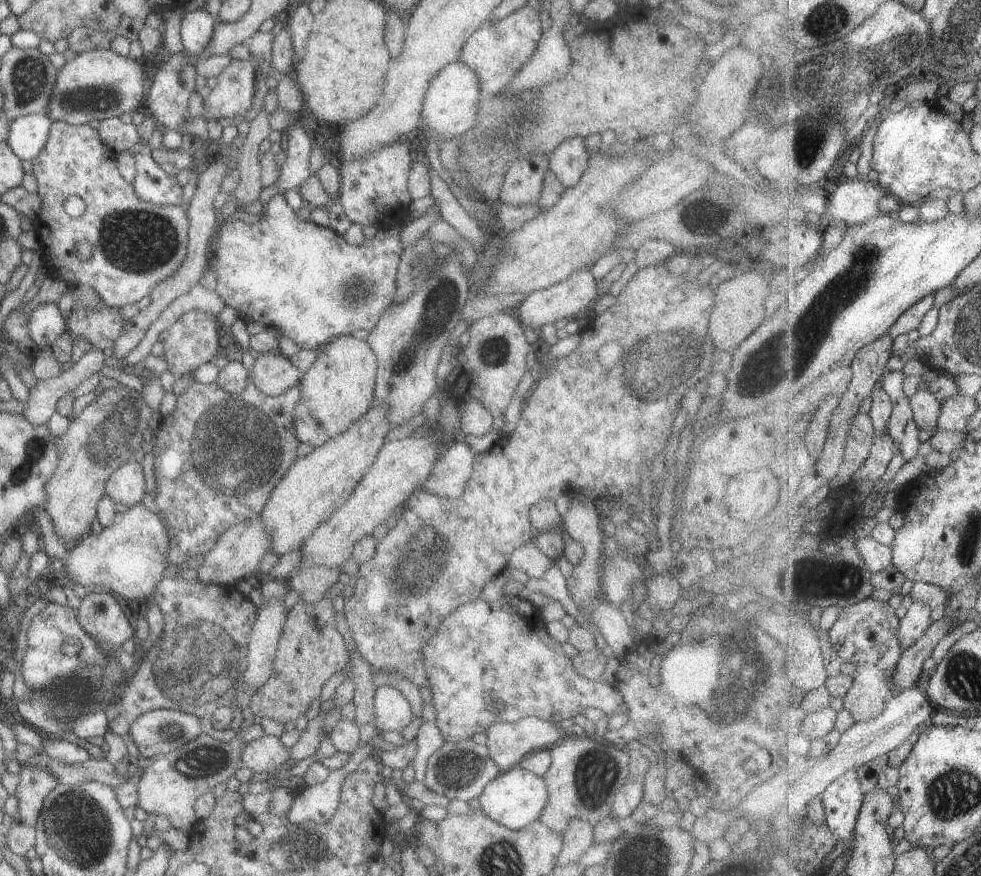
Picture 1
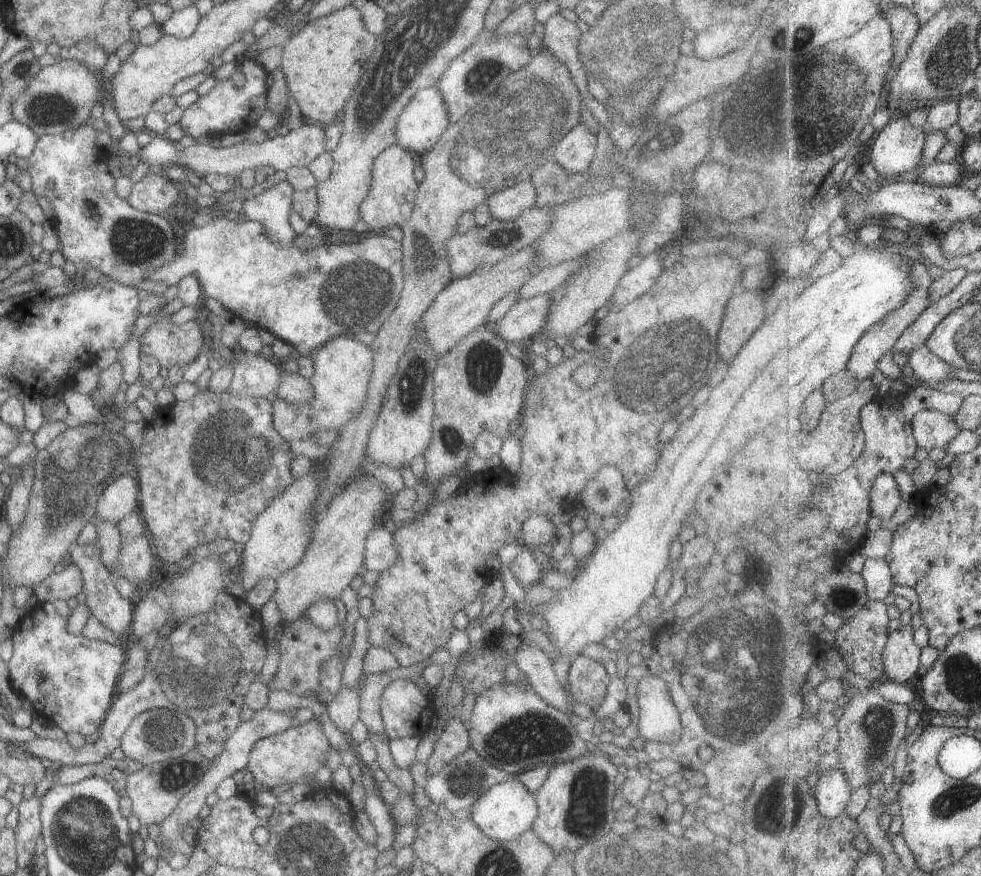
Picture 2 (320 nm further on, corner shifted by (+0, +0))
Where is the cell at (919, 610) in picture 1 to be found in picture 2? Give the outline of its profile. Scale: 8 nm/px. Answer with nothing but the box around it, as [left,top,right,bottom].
[884,626,923,683]

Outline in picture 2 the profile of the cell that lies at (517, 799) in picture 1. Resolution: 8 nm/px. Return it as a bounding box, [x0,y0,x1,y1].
[470,775,537,841]

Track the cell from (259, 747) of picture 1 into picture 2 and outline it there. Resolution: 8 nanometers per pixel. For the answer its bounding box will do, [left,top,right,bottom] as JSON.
[244,717,329,790]

